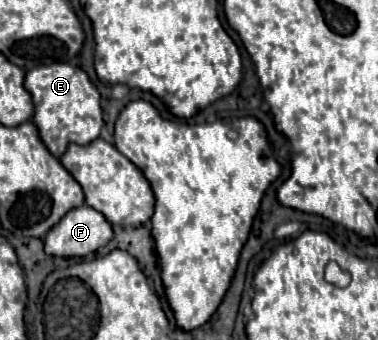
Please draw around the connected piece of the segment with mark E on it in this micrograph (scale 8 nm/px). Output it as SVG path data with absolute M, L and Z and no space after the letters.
M70 63L34 67L26 73L26 89L34 99L32 119L40 131L40 139L54 157L62 157L70 143L88 145L98 139L100 129L104 127L100 93L80 67L74 67Z

